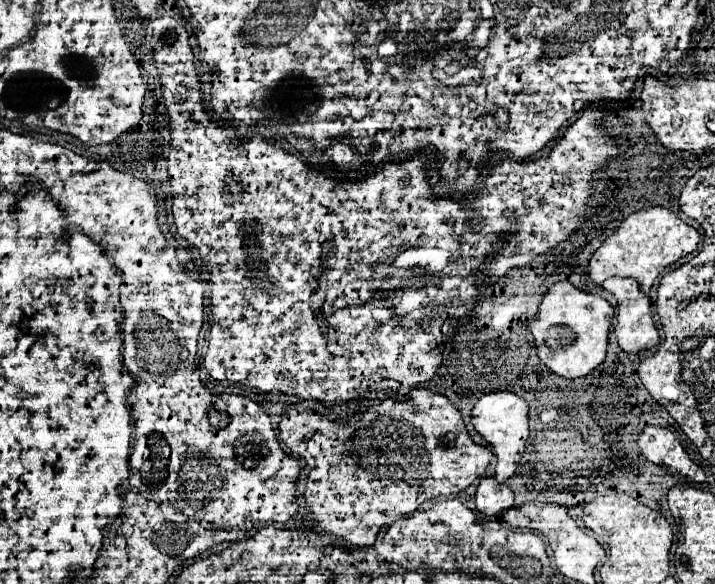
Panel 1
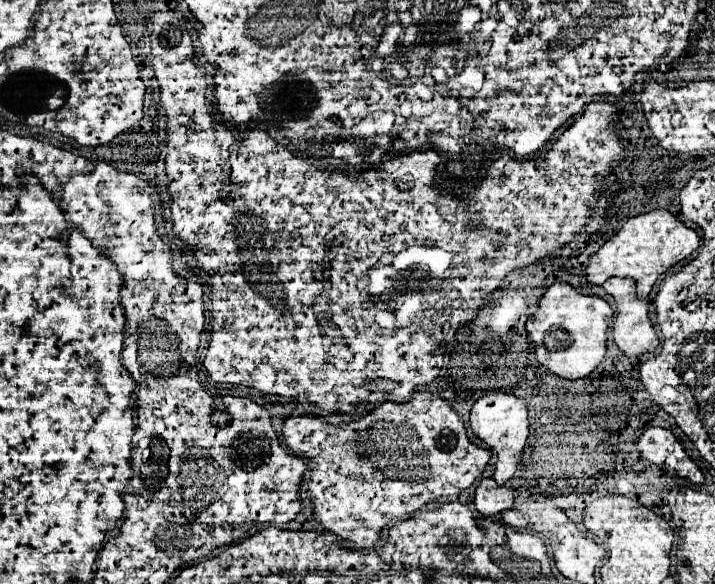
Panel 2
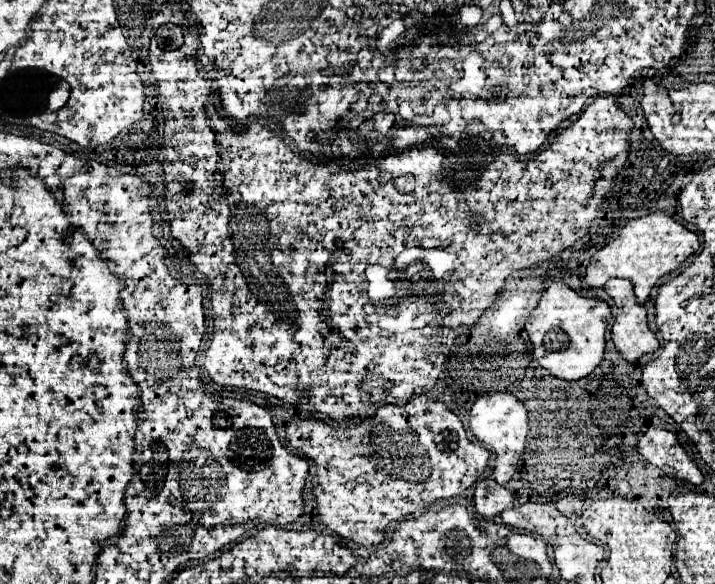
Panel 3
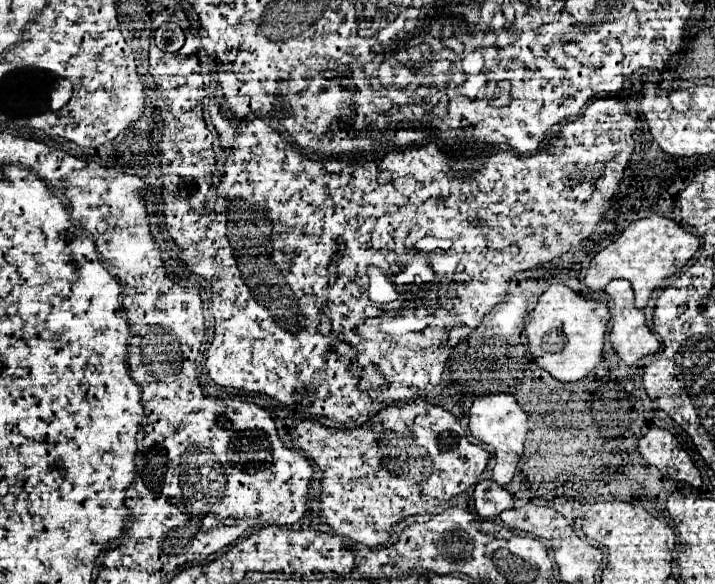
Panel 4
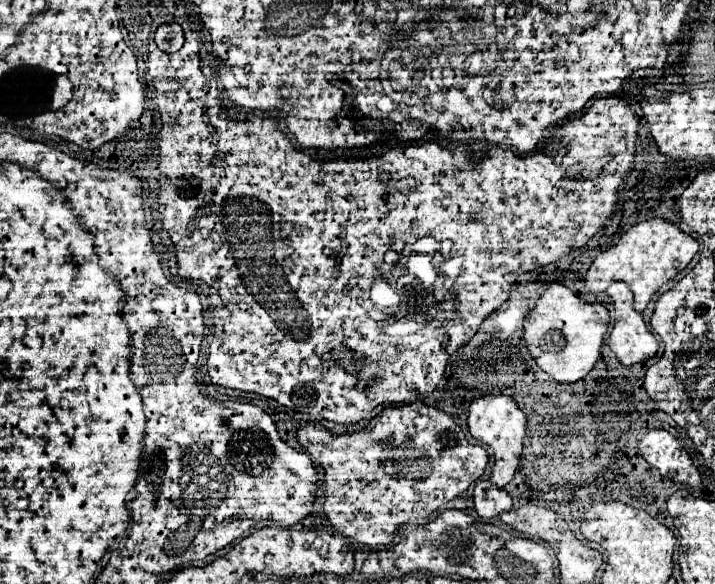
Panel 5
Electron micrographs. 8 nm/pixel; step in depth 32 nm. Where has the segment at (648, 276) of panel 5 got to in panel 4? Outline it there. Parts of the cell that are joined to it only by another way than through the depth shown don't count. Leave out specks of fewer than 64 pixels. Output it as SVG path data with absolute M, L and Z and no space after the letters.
M664 216L636 220L620 234L616 242L612 242L592 258L584 284L590 292L598 292L604 290L610 280L624 278L632 284L632 290L636 294L636 308L646 308L650 294L658 290L666 278L674 276L682 266L686 266L688 260L696 254L698 246L698 238L682 230L674 220L668 220Z

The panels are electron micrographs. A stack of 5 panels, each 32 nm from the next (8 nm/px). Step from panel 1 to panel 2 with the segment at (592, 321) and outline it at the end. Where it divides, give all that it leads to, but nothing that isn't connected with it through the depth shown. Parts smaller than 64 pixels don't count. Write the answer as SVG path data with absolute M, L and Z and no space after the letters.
M564 282L552 284L538 302L538 310L526 322L526 330L534 342L534 354L538 362L552 374L566 380L588 376L604 358L606 330L612 314L614 312L604 298L582 296Z

